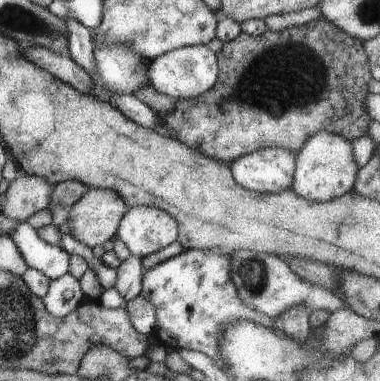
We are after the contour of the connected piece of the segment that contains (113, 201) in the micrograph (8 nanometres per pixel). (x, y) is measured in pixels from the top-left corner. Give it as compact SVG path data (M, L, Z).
M89 188L70 206L66 218L70 234L92 248L113 240L121 216L128 210L116 191Z

